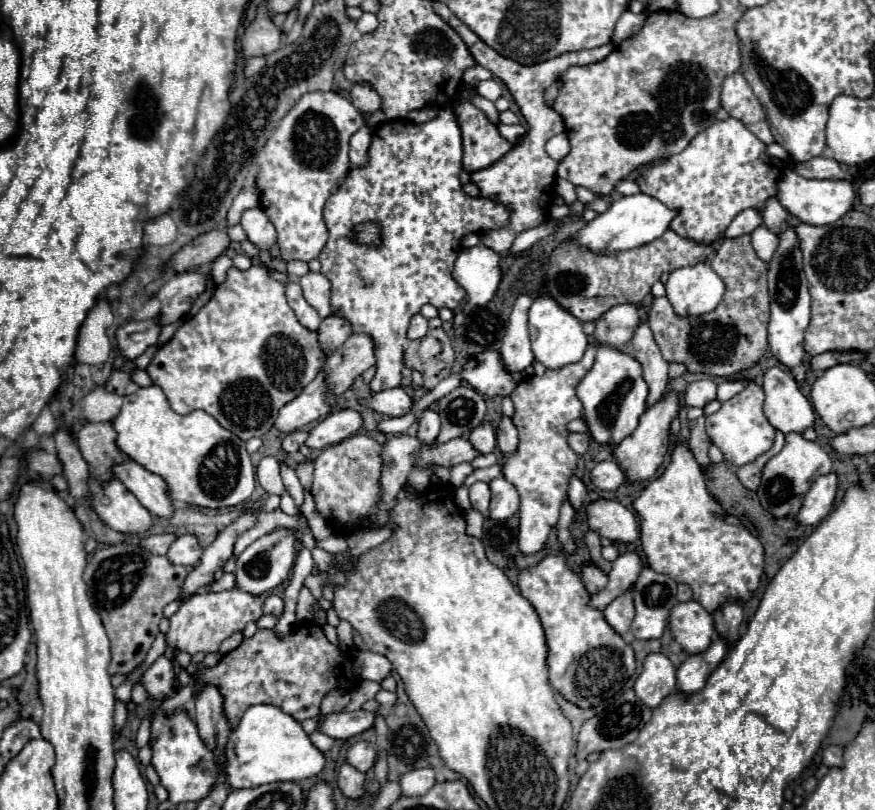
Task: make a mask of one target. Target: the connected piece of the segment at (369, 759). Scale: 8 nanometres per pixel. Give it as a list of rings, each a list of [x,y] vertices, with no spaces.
[[[356,742],[350,750],[348,750],[348,756],[346,756],[346,762],[352,764],[354,768],[358,768],[360,772],[368,772],[374,762],[376,762],[376,750],[370,742]]]

